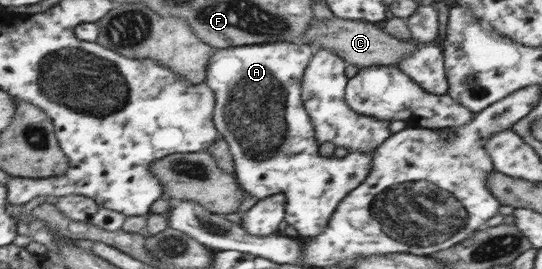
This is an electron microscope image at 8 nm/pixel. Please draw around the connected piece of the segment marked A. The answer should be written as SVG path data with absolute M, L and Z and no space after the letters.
M272 42L216 49L207 66L205 83L215 91L214 122L225 140L234 174L241 190L258 200L283 193L286 198L284 220L297 231L298 238L315 237L327 228L329 218L341 200L368 177L373 168L371 153L348 153L343 158L322 158L316 130L311 125L300 99L300 80L314 49L303 42Z

